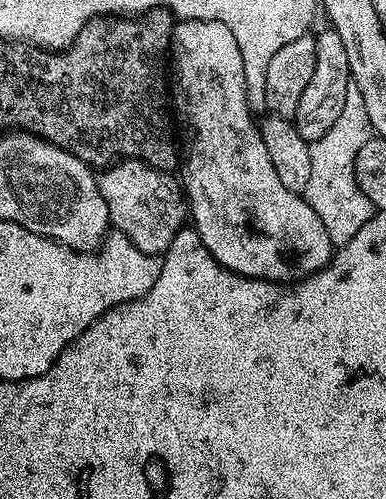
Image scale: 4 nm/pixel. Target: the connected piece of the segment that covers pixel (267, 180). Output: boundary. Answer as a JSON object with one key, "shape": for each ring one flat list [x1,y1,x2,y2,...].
{"shape":[[181,19,172,29,172,46,170,48,170,71,174,76,174,107,177,112,188,115,188,131,192,134,192,140,186,147,186,158,183,160,184,175,182,174,182,186,186,192,186,202,190,208,190,219,194,224,206,249,217,259,224,268,236,275,244,275,247,279,269,279,271,283,299,283,301,279,308,279,314,273,328,266,334,254,334,246,329,233,322,225,322,220,314,209,304,199,303,194,286,189,278,173,274,173,274,164,270,161,270,153,266,153,266,145,260,136,257,120,248,107,246,97,246,77,244,76,244,58,242,49,238,49,238,41,222,21,206,21,205,19]]}

